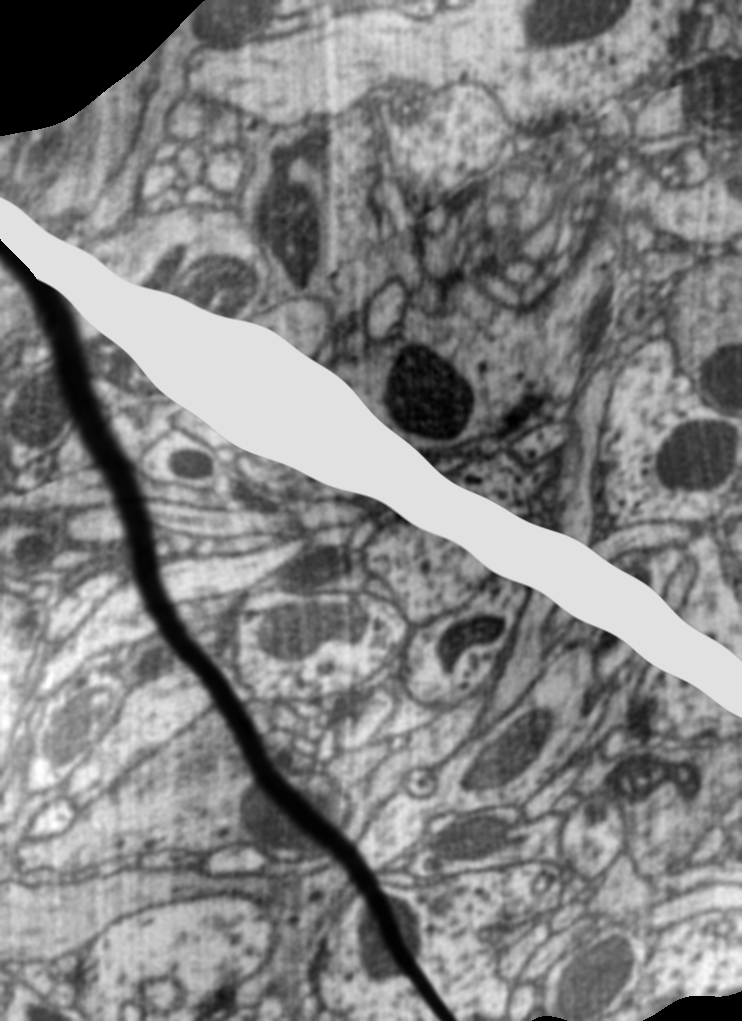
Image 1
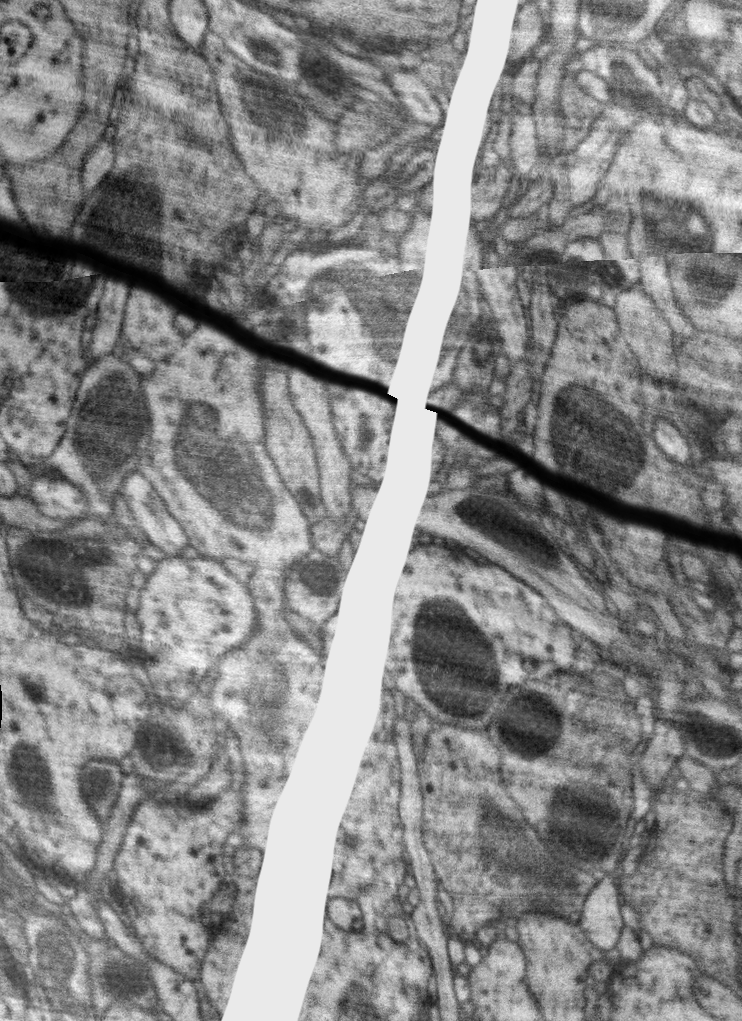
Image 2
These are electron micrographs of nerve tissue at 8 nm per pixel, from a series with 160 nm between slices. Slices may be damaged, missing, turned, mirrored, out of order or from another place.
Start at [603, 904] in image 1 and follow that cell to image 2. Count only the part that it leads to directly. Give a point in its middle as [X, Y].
[18, 511]

